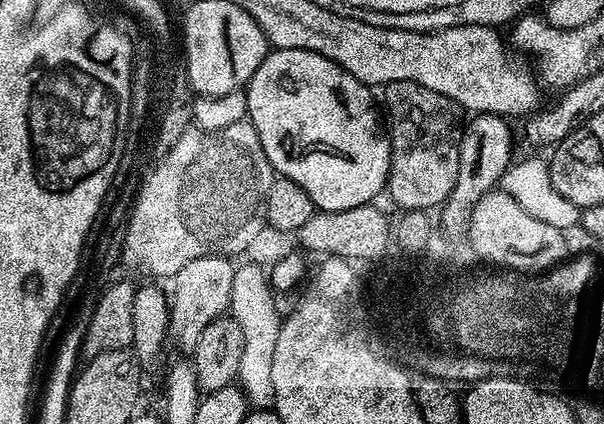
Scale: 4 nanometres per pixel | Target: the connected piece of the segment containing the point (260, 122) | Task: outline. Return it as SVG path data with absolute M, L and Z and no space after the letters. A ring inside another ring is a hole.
M278 48L269 51L265 60L258 66L257 72L252 76L246 85L246 95L248 100L247 119L254 126L254 130L258 130L258 138L262 142L262 150L266 150L266 158L272 164L273 173L290 178L294 182L298 182L298 186L302 186L302 190L306 190L306 194L310 194L313 205L322 212L341 212L342 210L350 210L354 206L362 206L363 204L373 203L379 192L385 191L388 182L388 171L390 170L390 162L392 161L392 142L382 131L382 120L376 117L376 108L378 112L378 104L372 101L369 85L358 82L358 78L354 78L354 74L350 74L346 70L342 70L342 66L338 66L334 62L330 62L330 58L322 58L322 54L314 54L310 50L290 50L289 48Z

